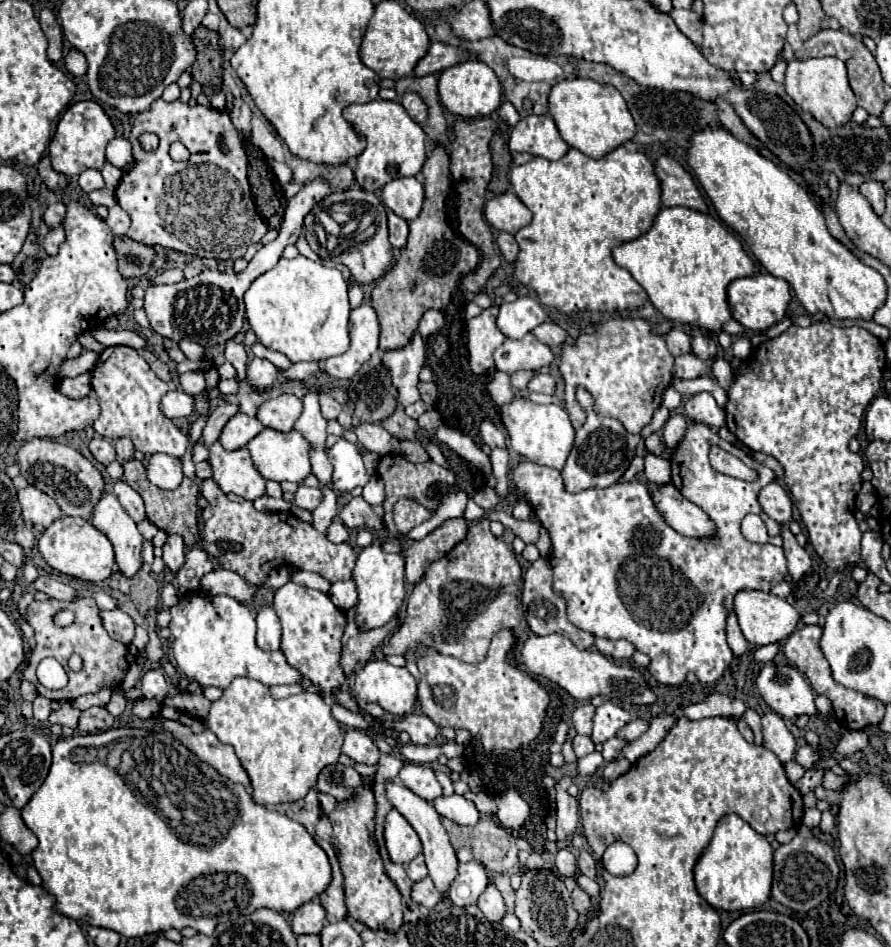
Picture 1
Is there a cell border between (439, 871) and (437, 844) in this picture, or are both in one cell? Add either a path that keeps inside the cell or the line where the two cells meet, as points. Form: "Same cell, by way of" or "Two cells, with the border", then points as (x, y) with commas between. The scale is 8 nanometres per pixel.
Same cell, by way of (440, 858)

